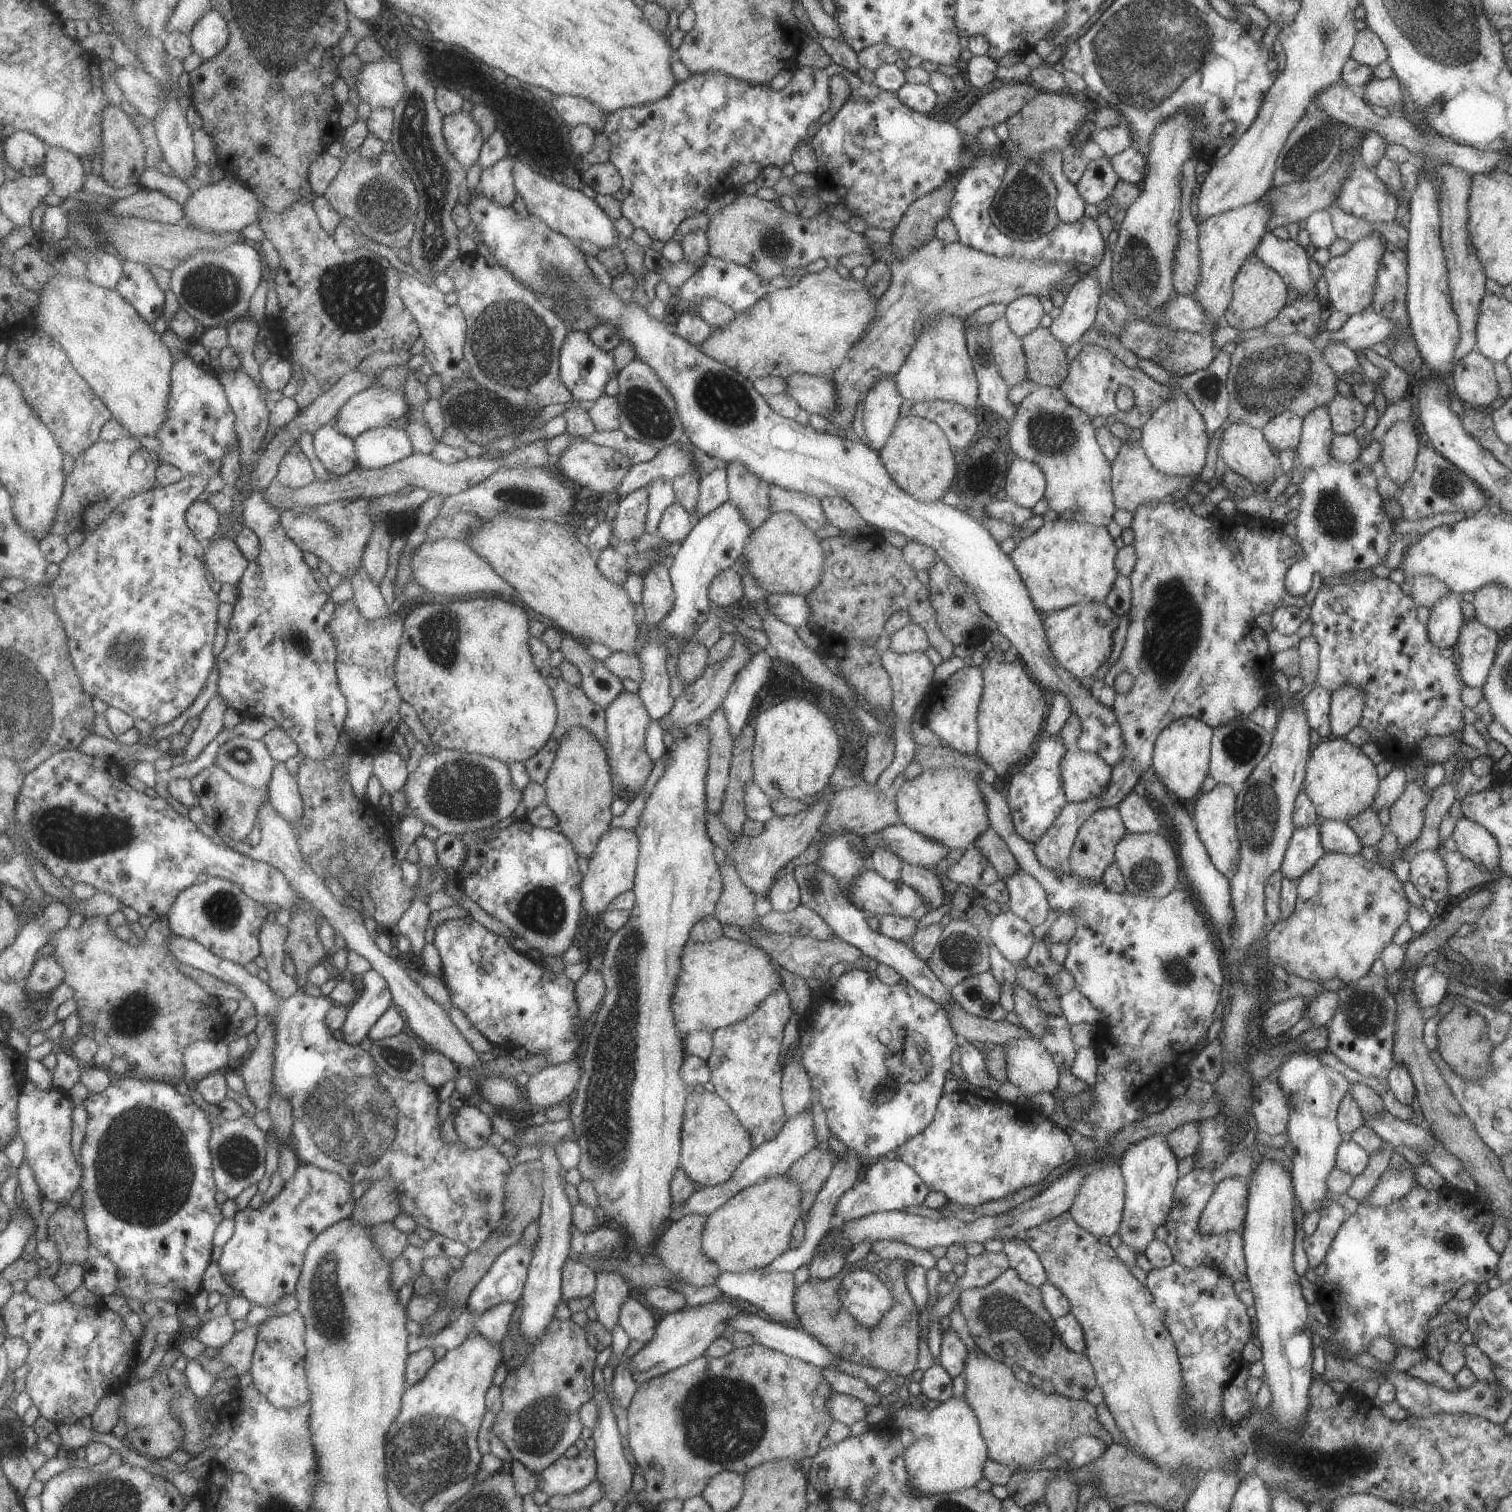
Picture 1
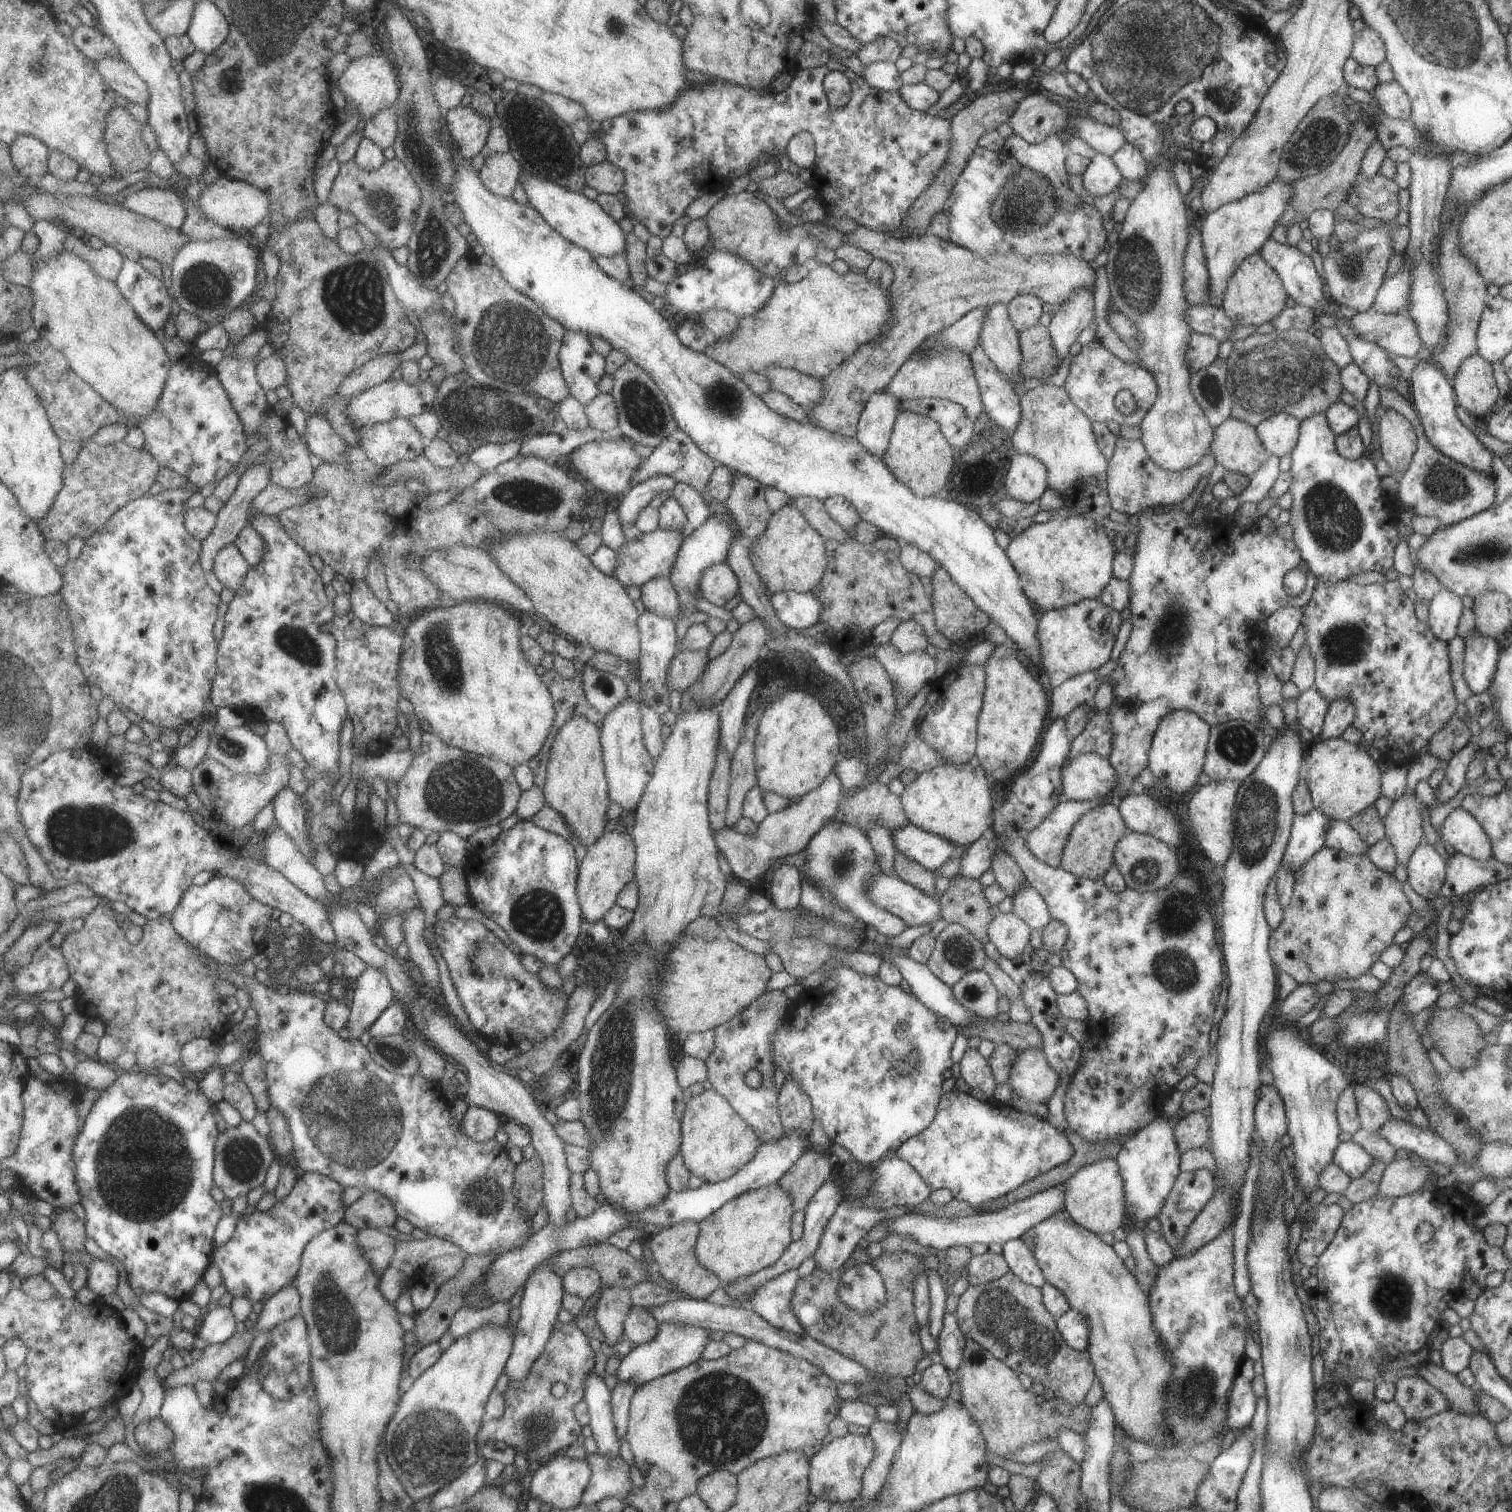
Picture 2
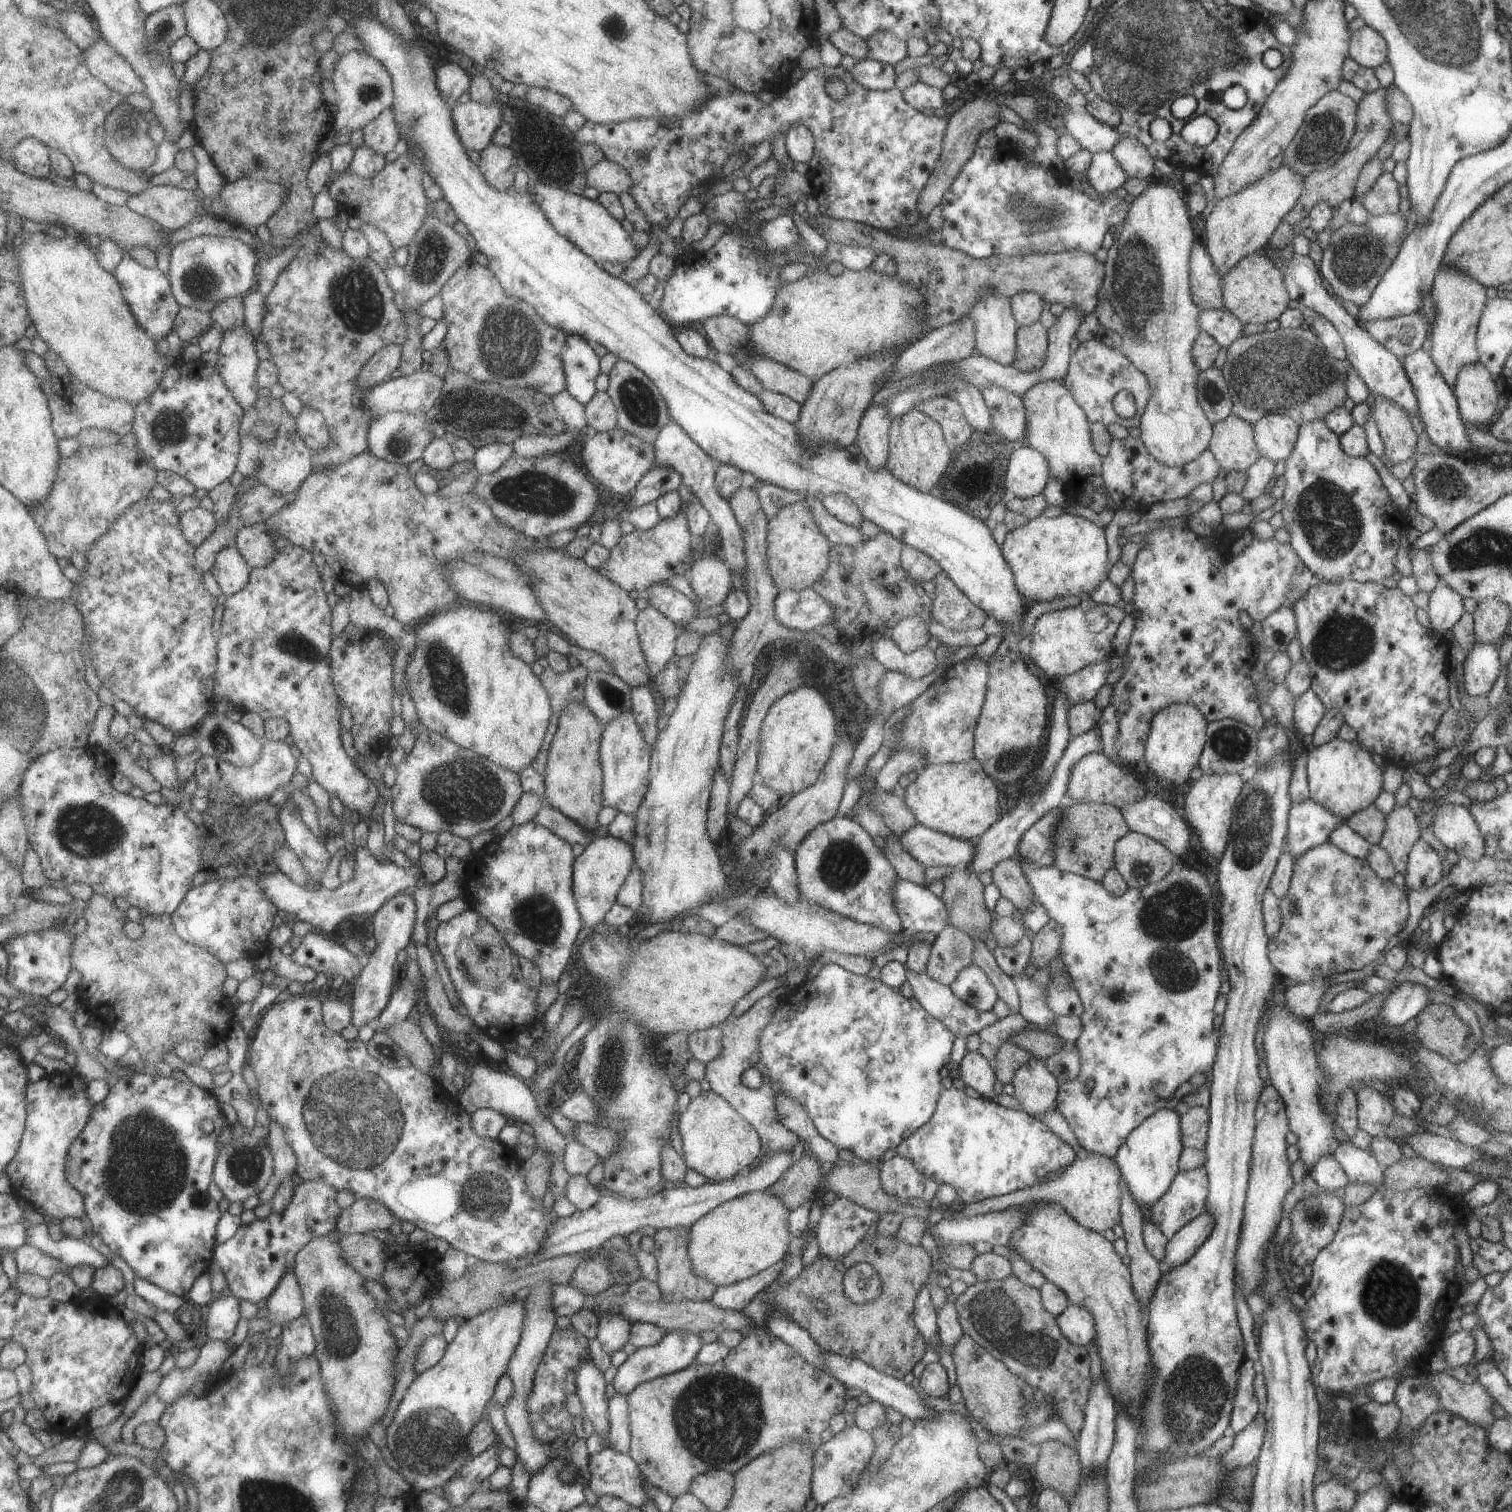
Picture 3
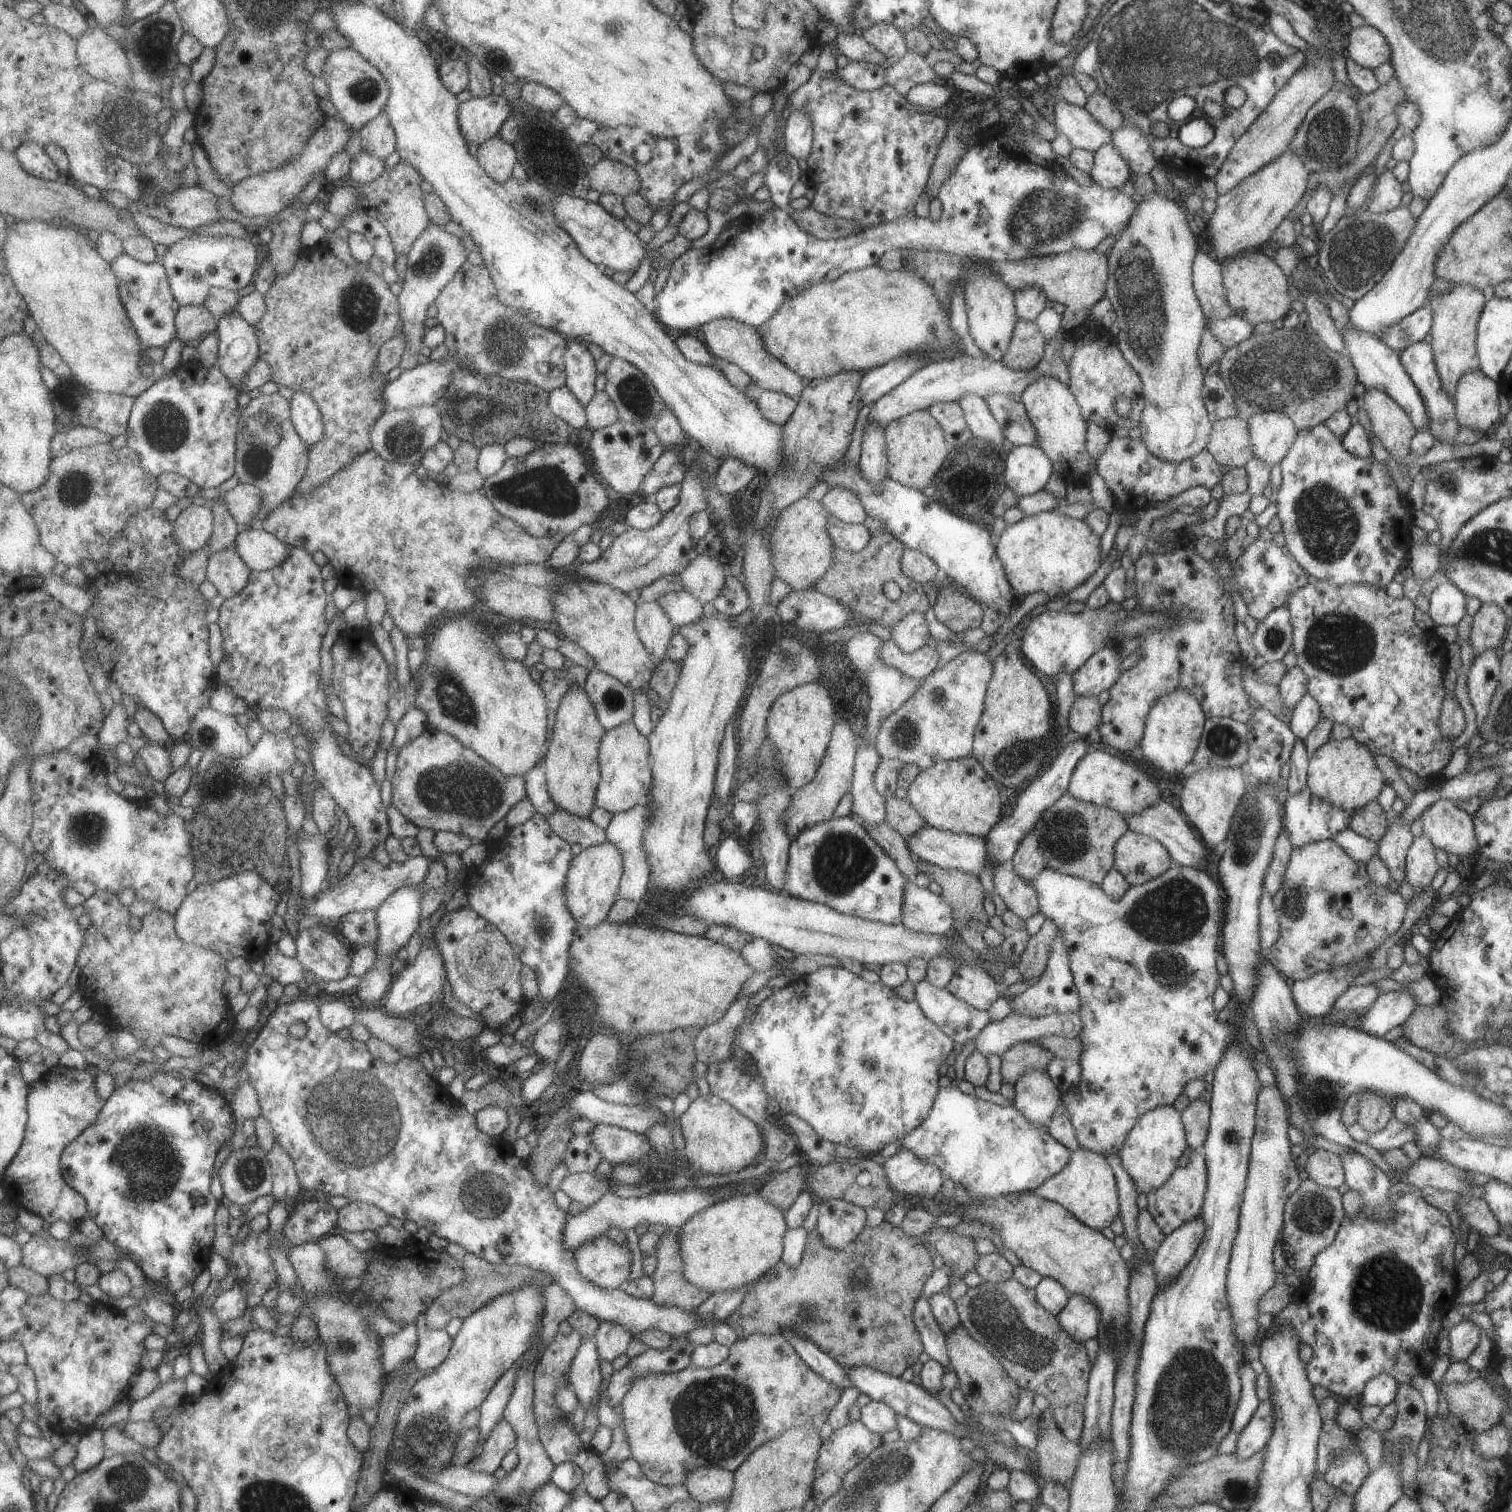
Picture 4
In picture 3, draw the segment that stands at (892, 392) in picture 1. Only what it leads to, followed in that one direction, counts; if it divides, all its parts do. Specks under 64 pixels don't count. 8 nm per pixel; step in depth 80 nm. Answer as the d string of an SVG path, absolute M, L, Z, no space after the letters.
M883 403L869 405L861 415L856 432L856 445L867 464L876 469L886 464L888 430L892 418Z

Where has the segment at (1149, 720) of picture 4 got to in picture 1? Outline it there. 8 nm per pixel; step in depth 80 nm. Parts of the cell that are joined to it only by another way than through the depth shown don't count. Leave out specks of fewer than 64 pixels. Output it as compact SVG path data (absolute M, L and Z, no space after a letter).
M1181 717L1167 725L1156 736L1150 768L1162 785L1181 800L1191 800L1199 794L1210 761L1212 728L1193 717Z

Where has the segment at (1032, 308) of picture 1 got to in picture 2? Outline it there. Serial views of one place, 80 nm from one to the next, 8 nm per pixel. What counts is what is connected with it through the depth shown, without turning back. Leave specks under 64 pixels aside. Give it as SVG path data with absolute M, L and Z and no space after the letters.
M1017 295L1006 304L1006 311L1013 328L1020 333L1038 323L1042 302L1033 295Z

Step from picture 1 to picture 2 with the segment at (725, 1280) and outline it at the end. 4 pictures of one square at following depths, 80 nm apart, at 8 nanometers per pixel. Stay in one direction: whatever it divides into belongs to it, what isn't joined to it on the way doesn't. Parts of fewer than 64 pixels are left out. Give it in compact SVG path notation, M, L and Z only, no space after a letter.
M797 1271L781 1273L763 1281L748 1294L750 1309L773 1327L799 1336L804 1330L791 1308L792 1292L799 1280Z

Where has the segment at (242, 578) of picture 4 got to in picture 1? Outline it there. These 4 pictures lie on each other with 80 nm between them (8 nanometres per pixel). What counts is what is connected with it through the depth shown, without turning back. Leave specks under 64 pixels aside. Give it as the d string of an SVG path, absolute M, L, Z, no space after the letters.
M219 536L207 543L204 561L213 580L234 585L239 584L251 564L233 539Z

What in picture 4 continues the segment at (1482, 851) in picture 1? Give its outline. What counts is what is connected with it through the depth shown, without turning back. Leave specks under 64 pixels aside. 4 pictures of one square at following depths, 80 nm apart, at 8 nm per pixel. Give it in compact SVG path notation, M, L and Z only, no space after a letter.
M1438 800L1422 812L1420 819L1422 820L1423 836L1431 841L1434 848L1444 850L1447 855L1456 854L1467 861L1471 861L1471 856L1478 850L1478 842L1472 816L1467 814L1467 811L1457 808L1454 802Z

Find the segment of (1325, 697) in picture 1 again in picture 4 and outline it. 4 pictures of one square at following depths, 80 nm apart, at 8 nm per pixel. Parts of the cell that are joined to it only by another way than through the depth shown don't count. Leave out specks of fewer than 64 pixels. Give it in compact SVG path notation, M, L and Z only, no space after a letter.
M1305 693L1292 708L1287 720L1294 736L1303 741L1321 717L1317 701L1309 693Z

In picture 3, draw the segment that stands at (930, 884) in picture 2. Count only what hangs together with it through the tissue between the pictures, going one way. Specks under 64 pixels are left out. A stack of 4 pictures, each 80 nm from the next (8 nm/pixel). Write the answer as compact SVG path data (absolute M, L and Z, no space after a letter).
M891 834L888 837L886 847L884 848L884 855L899 879L916 885L927 886L925 885L925 876L923 875L925 867L903 850L898 841L898 836Z

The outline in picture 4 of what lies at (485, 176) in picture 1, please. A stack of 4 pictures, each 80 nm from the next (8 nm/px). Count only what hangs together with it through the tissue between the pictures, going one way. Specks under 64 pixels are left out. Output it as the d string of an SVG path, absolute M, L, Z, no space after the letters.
M497 136L478 146L476 159L485 174L498 183L511 178L511 168L517 162L515 149Z

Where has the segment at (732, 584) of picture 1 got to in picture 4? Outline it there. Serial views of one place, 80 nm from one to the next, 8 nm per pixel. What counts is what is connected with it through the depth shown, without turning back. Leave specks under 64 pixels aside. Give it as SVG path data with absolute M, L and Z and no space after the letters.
M694 555L678 574L684 591L702 605L711 602L724 585L726 567L707 555Z

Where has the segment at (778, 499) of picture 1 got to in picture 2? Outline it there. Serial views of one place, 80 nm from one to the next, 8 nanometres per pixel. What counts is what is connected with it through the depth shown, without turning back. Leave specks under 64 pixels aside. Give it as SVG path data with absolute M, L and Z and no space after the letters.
M801 495L792 496L786 505L796 508L804 516L809 526L812 526L824 539L846 541L855 538L855 533L852 530L842 529L829 518L819 499Z

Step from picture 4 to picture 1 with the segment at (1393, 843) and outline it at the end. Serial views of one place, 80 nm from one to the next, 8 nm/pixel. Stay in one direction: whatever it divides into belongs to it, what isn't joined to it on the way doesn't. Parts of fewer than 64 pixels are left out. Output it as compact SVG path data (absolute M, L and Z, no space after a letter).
M1407 781L1401 796L1388 810L1388 828L1398 842L1398 850L1411 845L1419 836L1424 823L1424 810L1429 796L1423 792L1419 781Z

